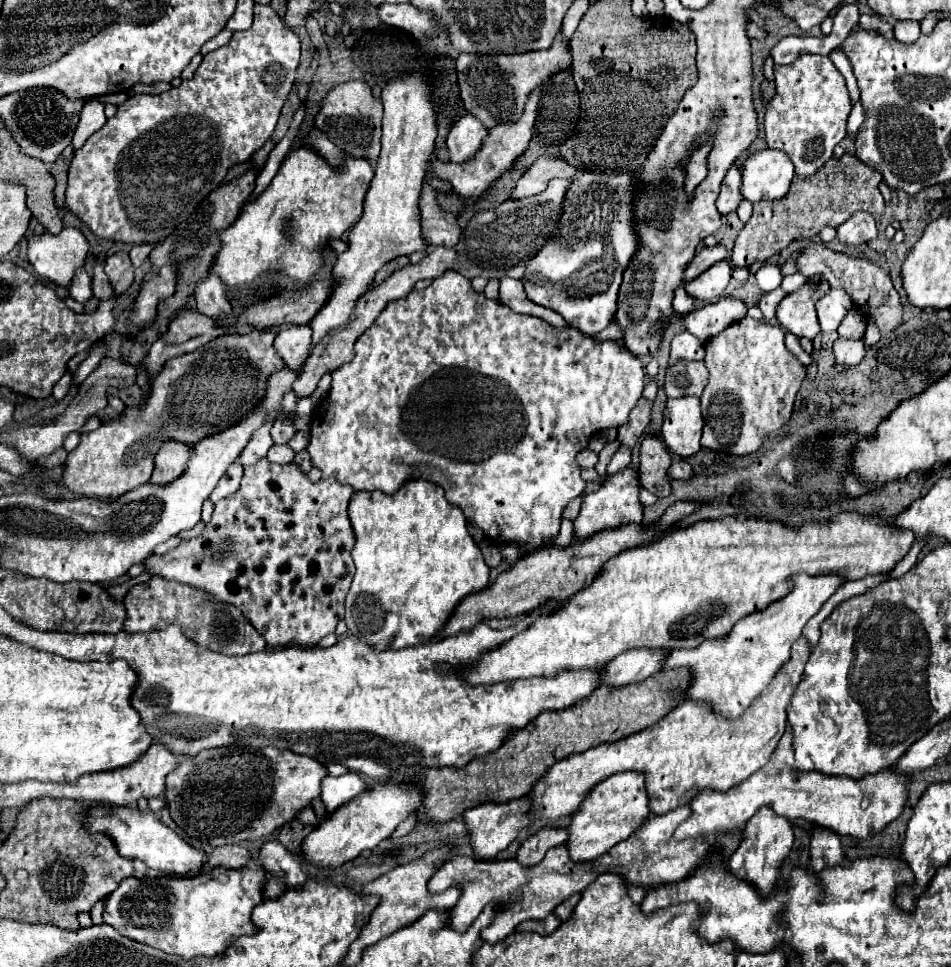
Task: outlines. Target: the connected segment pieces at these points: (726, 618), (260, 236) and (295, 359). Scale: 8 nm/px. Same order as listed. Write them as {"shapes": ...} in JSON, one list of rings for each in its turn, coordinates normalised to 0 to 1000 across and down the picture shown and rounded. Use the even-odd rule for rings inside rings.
{"shapes":[[[[883,529],[879,536],[875,538],[862,538],[862,540],[845,540],[841,546],[835,544],[826,544],[822,540],[814,540],[814,538],[797,538],[797,536],[784,536],[784,534],[763,534],[763,536],[753,536],[753,538],[736,538],[728,544],[721,546],[713,546],[707,548],[702,552],[698,552],[696,556],[692,556],[690,560],[681,563],[681,565],[671,565],[667,569],[658,569],[654,573],[650,573],[648,577],[639,579],[639,583],[635,585],[635,592],[631,596],[627,596],[627,600],[623,602],[623,606],[612,608],[610,612],[606,612],[604,616],[591,620],[591,627],[587,633],[576,635],[576,637],[568,637],[555,651],[547,654],[545,658],[540,658],[538,662],[534,662],[532,666],[528,666],[524,672],[517,672],[513,676],[509,676],[509,680],[505,680],[498,691],[490,693],[490,705],[501,709],[505,705],[532,705],[532,703],[545,703],[545,701],[562,701],[562,699],[583,699],[585,695],[599,691],[625,691],[637,683],[648,680],[652,674],[658,674],[660,670],[675,670],[675,668],[683,668],[683,670],[728,670],[740,662],[747,660],[757,660],[757,658],[766,658],[766,654],[770,651],[770,647],[793,633],[799,633],[803,629],[808,629],[812,623],[818,623],[820,618],[824,618],[831,610],[833,610],[833,602],[831,598],[835,594],[848,592],[848,594],[879,594],[887,600],[904,600],[913,594],[934,594],[936,589],[940,589],[940,585],[955,573],[955,569],[959,567],[963,554],[959,548],[951,548],[951,546],[940,546],[936,538],[930,536],[930,532],[917,532],[911,534],[906,529]]],[[[315,153],[305,157],[284,192],[265,209],[259,211],[250,223],[250,228],[231,240],[233,256],[227,263],[225,281],[233,287],[233,292],[240,296],[240,302],[244,306],[252,304],[252,298],[269,294],[271,287],[284,279],[303,283],[311,294],[324,294],[330,285],[330,281],[339,275],[339,254],[345,250],[345,246],[358,246],[362,240],[370,236],[372,230],[379,228],[383,215],[383,203],[387,199],[389,186],[393,182],[393,174],[385,163],[366,163],[362,165],[362,172],[358,176],[349,174],[336,159],[324,153]],[[301,238],[307,240],[305,246],[301,246]]],[[[303,337],[290,347],[290,362],[299,370],[305,383],[315,383],[328,360],[328,339],[326,337]]]]}

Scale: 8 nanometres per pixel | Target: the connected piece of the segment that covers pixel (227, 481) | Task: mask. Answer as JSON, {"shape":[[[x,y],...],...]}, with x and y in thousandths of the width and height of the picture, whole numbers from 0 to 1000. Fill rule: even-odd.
{"shape":[[[248,476],[248,478],[238,486],[238,490],[231,494],[231,498],[229,498],[229,503],[225,505],[225,509],[221,511],[221,519],[227,521],[227,519],[231,519],[233,515],[242,513],[242,511],[246,509],[246,505],[252,501],[252,492],[254,492],[254,480]]]}

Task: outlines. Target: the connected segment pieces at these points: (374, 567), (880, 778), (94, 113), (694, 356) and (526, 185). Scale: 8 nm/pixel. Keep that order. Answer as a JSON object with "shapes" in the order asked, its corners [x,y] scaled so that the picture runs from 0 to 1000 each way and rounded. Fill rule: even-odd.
{"shapes":[[[[431,496],[412,513],[397,507],[372,509],[368,517],[368,538],[374,550],[374,563],[370,567],[374,594],[364,616],[362,641],[376,662],[393,670],[425,670],[452,664],[490,616],[507,612],[515,604],[515,587],[509,583],[505,567],[492,552],[488,532],[482,523],[473,521],[467,507],[454,498]]],[[[831,753],[826,755],[826,759],[822,761],[816,778],[810,782],[808,790],[803,794],[799,794],[797,798],[793,798],[789,805],[784,805],[780,811],[768,815],[766,819],[753,819],[753,817],[738,817],[728,829],[728,844],[717,850],[713,854],[713,858],[709,860],[709,867],[711,869],[719,869],[719,867],[726,867],[726,865],[732,865],[732,862],[749,862],[753,858],[770,858],[774,854],[782,854],[801,834],[808,834],[812,836],[816,842],[829,846],[829,848],[835,848],[835,846],[845,846],[845,848],[852,848],[856,852],[862,852],[864,856],[871,856],[879,862],[885,862],[885,865],[896,865],[896,867],[915,867],[919,862],[925,862],[936,850],[940,850],[953,829],[955,829],[955,802],[953,800],[946,800],[942,796],[927,796],[927,798],[921,798],[921,800],[913,800],[911,807],[896,807],[896,805],[890,805],[890,802],[869,802],[864,798],[837,798],[833,794],[835,790],[835,776],[831,771]],[[909,815],[911,819],[917,823],[917,831],[913,836],[906,836],[906,823],[909,823]]],[[[95,103],[90,108],[90,112],[84,116],[84,128],[80,132],[80,139],[78,139],[78,145],[76,145],[76,151],[78,155],[86,153],[88,147],[110,128],[113,122],[109,117],[109,108],[105,108],[103,103]]],[[[715,343],[709,347],[707,356],[705,356],[705,372],[740,372],[742,362],[740,362],[740,354],[736,354],[732,347],[728,347],[726,343]]],[[[568,161],[557,176],[545,186],[538,205],[551,205],[568,201],[580,184],[601,184],[606,180],[606,172],[599,172],[591,161]]]]}

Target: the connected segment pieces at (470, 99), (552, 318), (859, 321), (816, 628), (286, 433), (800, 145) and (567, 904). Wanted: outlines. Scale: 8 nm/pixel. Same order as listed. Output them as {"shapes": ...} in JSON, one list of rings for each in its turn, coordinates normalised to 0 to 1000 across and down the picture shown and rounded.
{"shapes":[[[[589,33],[576,52],[564,52],[555,56],[526,56],[526,58],[501,58],[494,54],[484,54],[479,60],[479,79],[484,101],[490,114],[501,120],[511,132],[517,132],[528,126],[540,126],[549,120],[555,97],[572,83],[576,83],[587,72],[599,68],[599,50],[591,41]]],[[[526,287],[526,310],[530,310],[530,314],[534,314],[545,325],[566,327],[570,331],[576,331],[576,335],[580,335],[585,339],[595,339],[597,337],[589,325],[585,325],[585,323],[580,323],[576,319],[570,319],[566,314],[559,314],[551,306],[551,298],[549,298],[549,292],[547,290]]],[[[898,314],[894,319],[894,323],[887,327],[887,331],[883,333],[881,337],[881,345],[885,350],[902,350],[906,347],[911,341],[911,329],[909,329],[909,323]]],[[[863,629],[845,647],[843,657],[850,662],[852,669],[857,668],[862,661],[862,647],[866,641],[875,634],[876,631]]],[[[294,432],[294,434],[288,436],[284,449],[286,449],[286,455],[288,455],[290,459],[301,459],[301,457],[311,449],[311,443],[307,441],[305,432],[301,432],[301,434]]],[[[841,56],[831,68],[816,68],[816,99],[805,114],[805,147],[822,155],[833,165],[839,182],[852,182],[875,163],[877,151],[890,141],[890,126],[896,103],[887,79],[877,70],[871,58]]],[[[604,925],[604,927],[599,927],[597,931],[593,931],[583,943],[589,947],[589,951],[597,951],[597,947],[601,947],[601,941],[604,941],[604,937],[608,935],[608,931],[610,931],[610,925]]]]}

